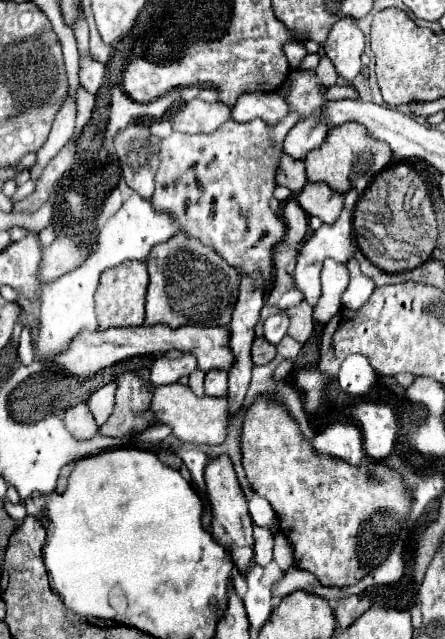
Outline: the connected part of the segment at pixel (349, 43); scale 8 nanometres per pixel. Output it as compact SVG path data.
M344 16L342 20L338 20L332 26L330 36L322 44L322 48L334 62L338 74L346 80L354 80L362 70L360 56L364 54L364 32L358 28L354 18Z

